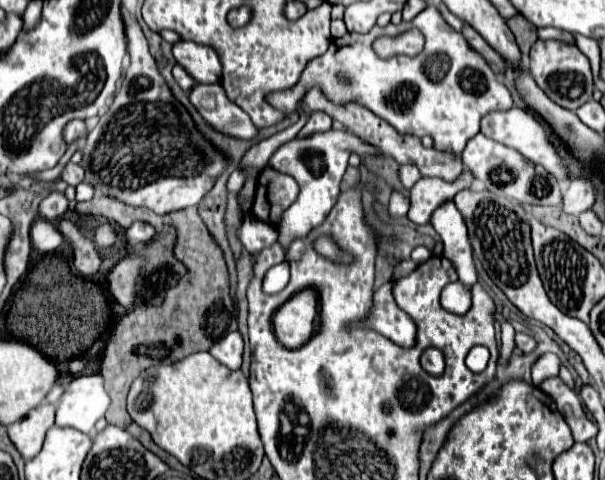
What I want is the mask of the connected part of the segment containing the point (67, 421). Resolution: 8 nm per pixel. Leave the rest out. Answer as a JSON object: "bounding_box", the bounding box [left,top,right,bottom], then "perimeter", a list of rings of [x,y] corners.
{"bounding_box":[57,374,111,432],"perimeter":[[[101,374],[77,376],[69,382],[59,406],[57,426],[71,426],[81,432],[91,432],[99,418],[109,410],[111,398],[103,386]]]}

